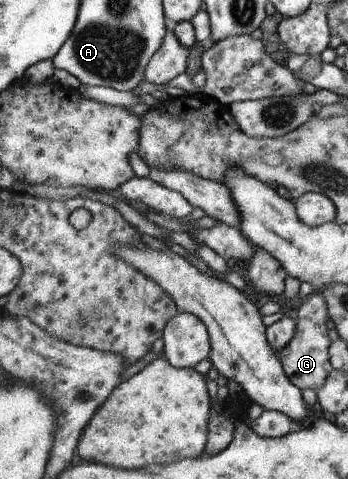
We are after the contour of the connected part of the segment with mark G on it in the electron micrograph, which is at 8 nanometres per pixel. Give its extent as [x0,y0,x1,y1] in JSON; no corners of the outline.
[277,292,332,390]

